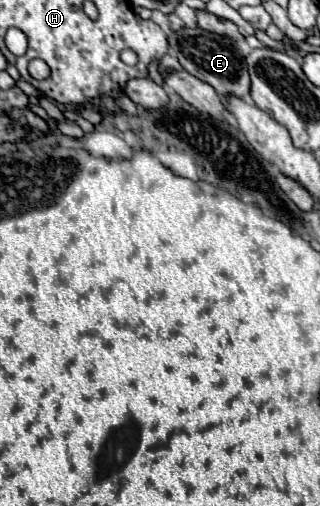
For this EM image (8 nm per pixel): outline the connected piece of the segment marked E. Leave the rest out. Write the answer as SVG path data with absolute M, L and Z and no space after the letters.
M182 28L182 30L170 32L168 42L178 62L182 64L182 68L188 70L192 76L208 82L218 94L236 94L240 98L248 96L250 78L248 78L242 48L236 40L214 34L214 32L206 32L202 28Z

